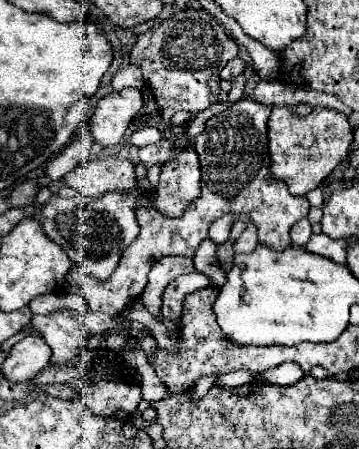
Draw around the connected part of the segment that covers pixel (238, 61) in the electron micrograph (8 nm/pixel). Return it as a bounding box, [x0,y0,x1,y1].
[220,58,246,80]

